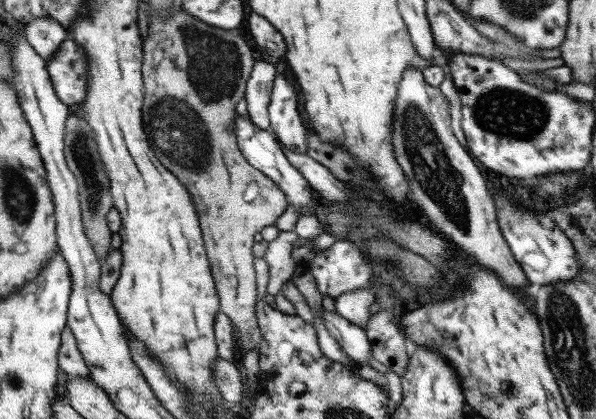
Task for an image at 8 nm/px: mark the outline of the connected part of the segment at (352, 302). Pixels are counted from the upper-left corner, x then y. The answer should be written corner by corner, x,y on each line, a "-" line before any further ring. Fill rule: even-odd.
357,288
353,292
341,294
334,300
336,311
357,326
367,328
371,320
371,306
378,300
376,292
371,292
369,288

